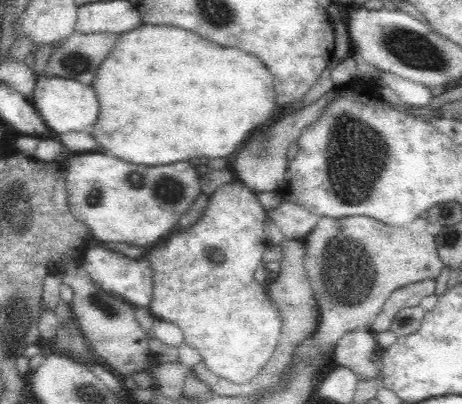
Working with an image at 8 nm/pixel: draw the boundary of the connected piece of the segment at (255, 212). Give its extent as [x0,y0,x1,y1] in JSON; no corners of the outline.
[143,180,281,384]

